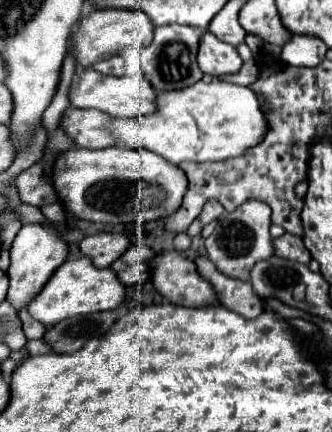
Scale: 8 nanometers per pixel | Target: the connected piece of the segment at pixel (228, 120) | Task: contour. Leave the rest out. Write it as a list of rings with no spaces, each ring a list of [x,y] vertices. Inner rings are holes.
[[[197,81],[187,89],[159,93],[157,105],[157,113],[147,117],[115,119],[109,129],[123,145],[133,149],[149,149],[175,165],[185,159],[223,161],[229,157],[239,157],[257,145],[267,133],[267,119],[257,105],[253,89],[229,81]]]

